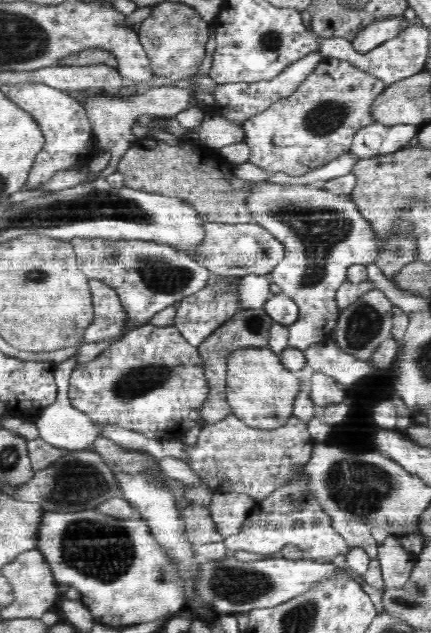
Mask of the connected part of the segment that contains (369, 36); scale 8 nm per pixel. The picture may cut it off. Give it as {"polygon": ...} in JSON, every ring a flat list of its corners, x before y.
{"polygon":[[390,17,383,21,378,21,361,30,357,37,352,41,353,49,360,53,367,53,379,46,382,46,387,40,397,38,403,30,407,30,412,22,408,22,404,17]]}

